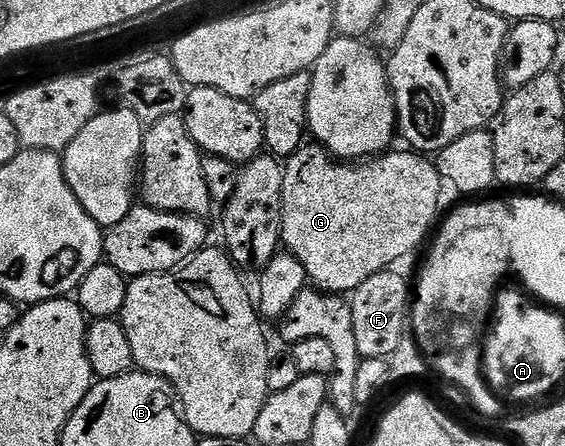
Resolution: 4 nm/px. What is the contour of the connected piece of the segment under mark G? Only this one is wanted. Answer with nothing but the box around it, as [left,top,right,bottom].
[280,143,442,295]

